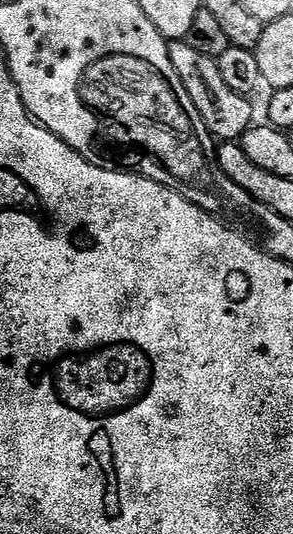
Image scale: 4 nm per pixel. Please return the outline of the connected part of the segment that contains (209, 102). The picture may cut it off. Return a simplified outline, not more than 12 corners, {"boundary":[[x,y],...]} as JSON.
{"boundary":[[169,42],[208,132],[236,141],[254,123],[253,100],[226,85],[219,62]]}

